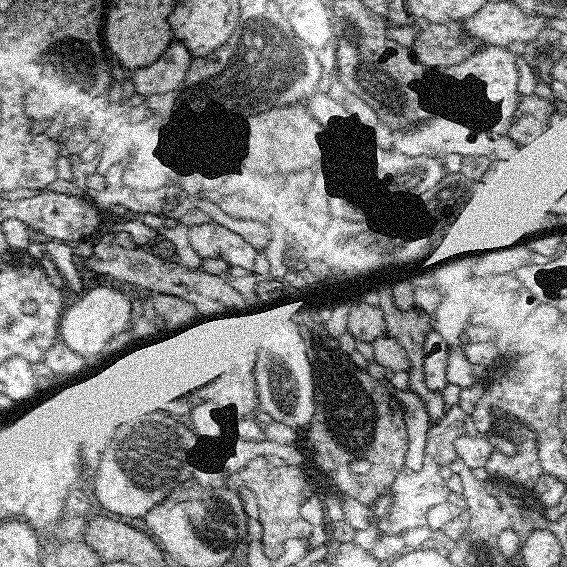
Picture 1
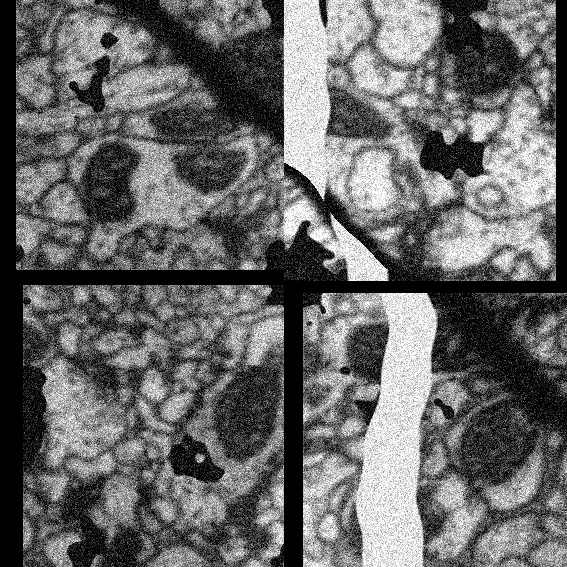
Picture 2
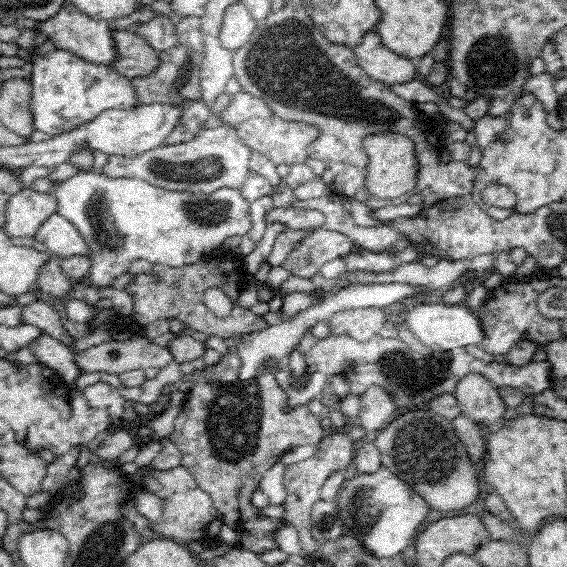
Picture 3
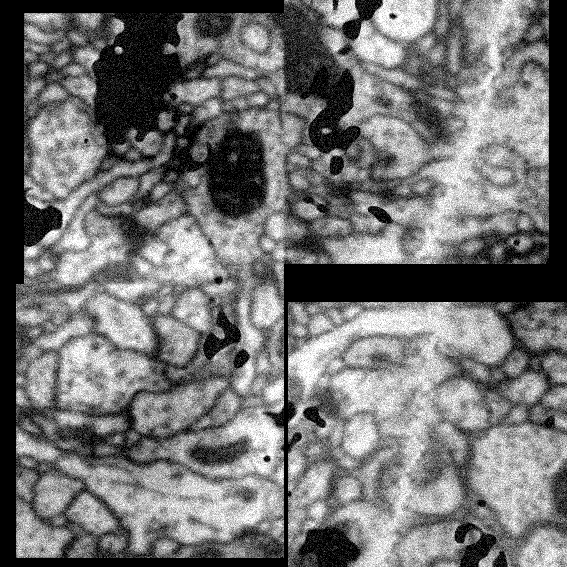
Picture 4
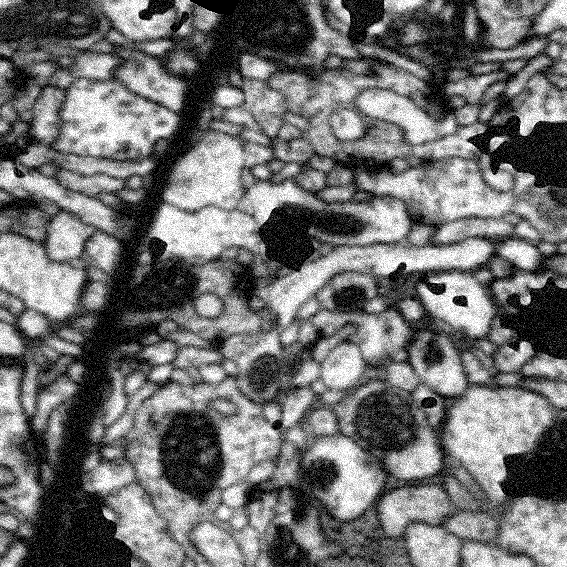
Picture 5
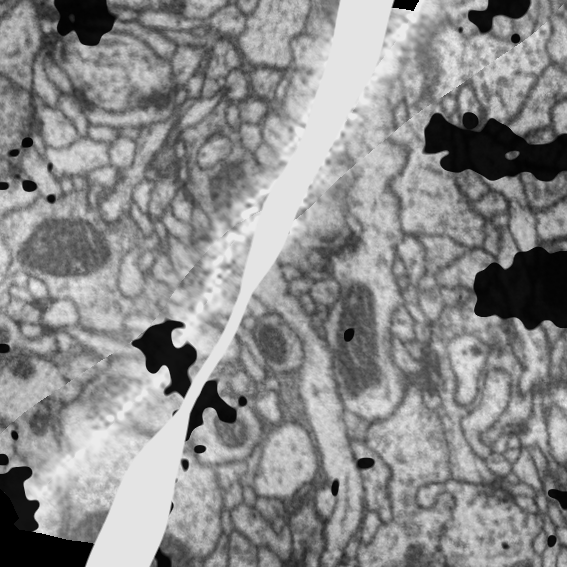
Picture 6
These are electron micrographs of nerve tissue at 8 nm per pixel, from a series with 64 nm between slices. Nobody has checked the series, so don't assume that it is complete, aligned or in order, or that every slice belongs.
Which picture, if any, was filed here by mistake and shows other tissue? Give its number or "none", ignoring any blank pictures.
none

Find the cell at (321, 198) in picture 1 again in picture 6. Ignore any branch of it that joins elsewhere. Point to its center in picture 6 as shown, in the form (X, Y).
(410, 253)

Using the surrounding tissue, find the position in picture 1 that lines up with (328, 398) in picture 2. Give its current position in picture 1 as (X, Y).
(271, 397)

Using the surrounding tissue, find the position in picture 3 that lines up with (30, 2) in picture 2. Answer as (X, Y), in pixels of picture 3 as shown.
(13, 36)

